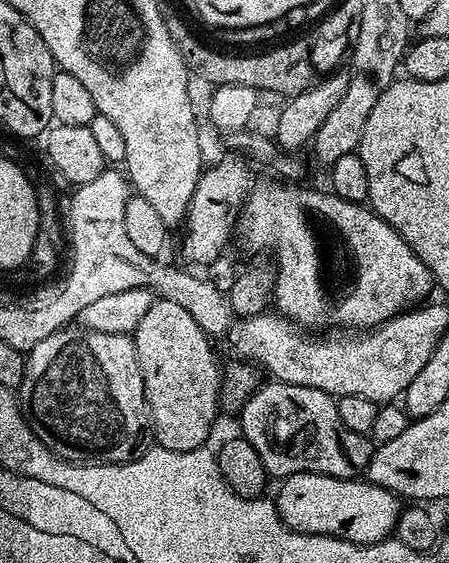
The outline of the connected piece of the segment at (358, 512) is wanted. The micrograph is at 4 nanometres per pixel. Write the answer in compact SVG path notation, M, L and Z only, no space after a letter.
M297 473L281 478L279 485L282 486L276 496L278 514L296 533L328 535L357 545L374 545L387 540L398 522L400 501L396 494L365 479Z

